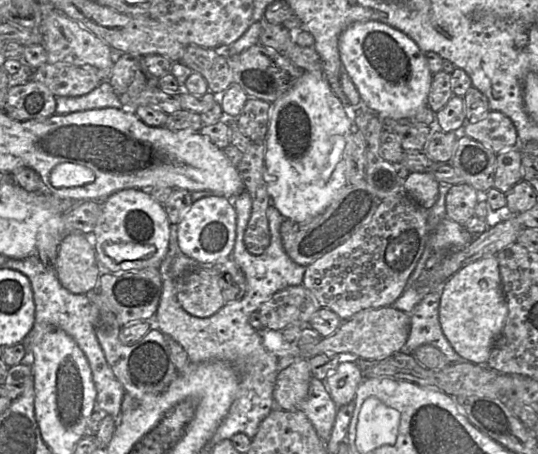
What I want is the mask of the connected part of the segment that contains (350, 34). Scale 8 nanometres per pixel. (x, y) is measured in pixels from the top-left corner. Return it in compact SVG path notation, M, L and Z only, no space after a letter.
M360 21L348 26L339 37L339 53L346 73L357 88L361 105L376 113L380 118L401 120L413 117L427 105L433 74L425 53L405 33L379 21Z

